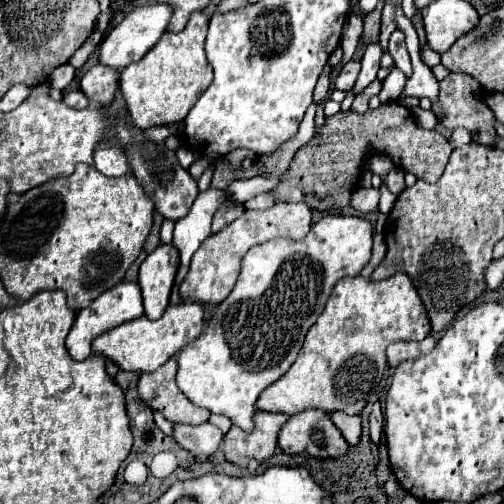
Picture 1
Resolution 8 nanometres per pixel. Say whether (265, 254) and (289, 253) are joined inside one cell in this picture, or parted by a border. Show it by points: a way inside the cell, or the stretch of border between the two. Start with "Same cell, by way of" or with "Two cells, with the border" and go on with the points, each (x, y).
Same cell, by way of (277, 252)

